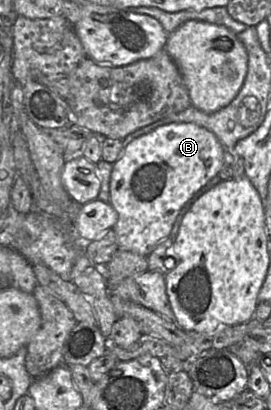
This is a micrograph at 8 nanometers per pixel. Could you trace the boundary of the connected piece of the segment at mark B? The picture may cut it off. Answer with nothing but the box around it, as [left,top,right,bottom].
[109,123,225,257]

